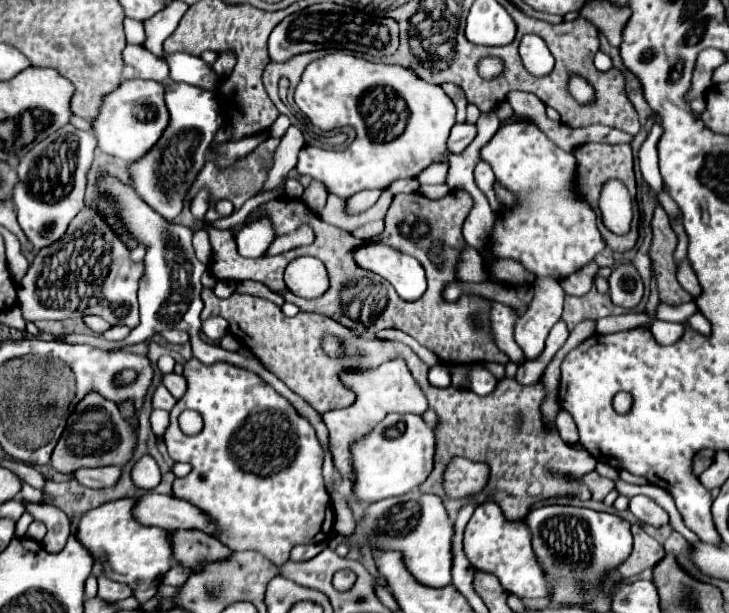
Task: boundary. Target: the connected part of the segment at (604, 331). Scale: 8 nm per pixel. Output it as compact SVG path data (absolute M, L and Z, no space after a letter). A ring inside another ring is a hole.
M621 314L621 316L609 316L609 318L597 320L597 332L599 332L601 336L607 336L607 334L631 330L631 328L641 326L641 324L645 324L645 322L651 322L651 318L649 318L647 314Z

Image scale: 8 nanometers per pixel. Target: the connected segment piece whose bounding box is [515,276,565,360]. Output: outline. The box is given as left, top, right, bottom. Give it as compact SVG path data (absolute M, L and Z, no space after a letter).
M547 276L537 278L533 290L535 296L529 304L529 310L515 322L515 342L527 360L533 360L543 352L549 330L561 318L565 296L559 280Z

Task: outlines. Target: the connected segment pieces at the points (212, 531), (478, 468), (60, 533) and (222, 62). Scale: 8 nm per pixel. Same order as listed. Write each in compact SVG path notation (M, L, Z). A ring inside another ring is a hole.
M141 496L135 506L135 518L145 526L159 526L163 530L199 530L203 534L217 536L217 526L207 512L175 496Z
M453 458L445 470L445 490L453 498L479 492L487 482L487 466L467 462L467 458Z
M27 504L27 512L33 514L33 518L41 520L47 526L47 536L43 538L43 548L47 552L59 552L63 550L67 538L69 538L69 518L65 516L65 512L61 512L55 506L49 504Z
M225 52L225 54L221 54L217 60L215 60L215 64L213 64L213 70L219 74L219 76L229 76L231 74L231 70L233 70L233 66L235 66L235 56L229 52Z

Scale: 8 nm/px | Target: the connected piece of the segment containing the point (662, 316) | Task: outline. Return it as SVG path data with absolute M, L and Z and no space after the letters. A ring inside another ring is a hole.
M659 302L653 318L655 320L667 320L667 322L681 322L683 324L695 312L697 312L695 302L687 302L687 304L679 304L679 306L669 306L669 304Z

